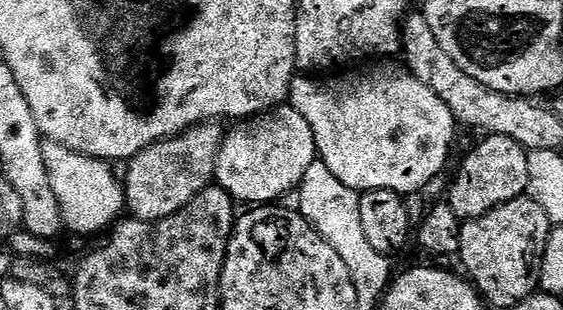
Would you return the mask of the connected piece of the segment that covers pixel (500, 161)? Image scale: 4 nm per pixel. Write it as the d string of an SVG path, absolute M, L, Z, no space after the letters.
M491 134L481 139L483 142L467 156L450 186L448 201L452 212L463 220L480 218L523 197L528 190L528 152L516 140L508 136Z

